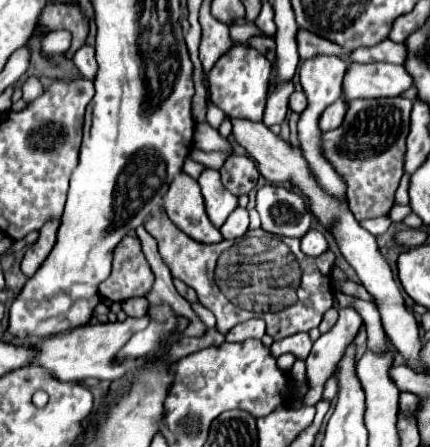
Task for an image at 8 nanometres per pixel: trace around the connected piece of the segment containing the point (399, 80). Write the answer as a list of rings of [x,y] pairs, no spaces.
[[[350,62],[342,92],[344,100],[354,98],[392,98],[400,96],[406,88],[412,86],[410,74],[404,66],[392,66],[388,62],[370,62],[358,64]]]

